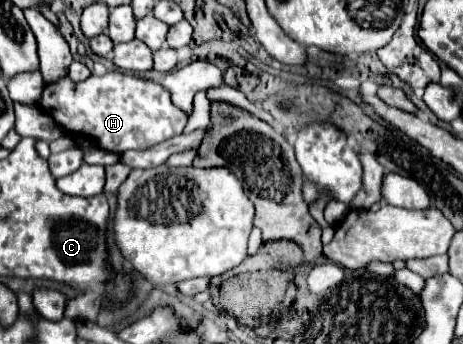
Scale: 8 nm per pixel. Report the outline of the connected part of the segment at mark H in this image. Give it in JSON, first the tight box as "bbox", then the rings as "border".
{"bbox":[39,71,187,155],"border":[[[119,71],[105,73],[103,77],[91,75],[89,79],[79,81],[79,83],[75,83],[69,77],[65,77],[65,79],[61,79],[61,81],[51,83],[51,85],[45,87],[39,105],[49,115],[53,115],[53,119],[65,131],[93,137],[99,143],[101,149],[113,151],[113,153],[119,153],[119,155],[123,151],[129,151],[129,149],[149,149],[149,147],[165,141],[165,139],[181,135],[183,129],[185,129],[185,125],[187,125],[187,115],[179,107],[173,105],[171,95],[169,95],[167,89],[163,89],[159,83],[145,81],[141,77],[125,75],[125,73],[119,73]]]}

